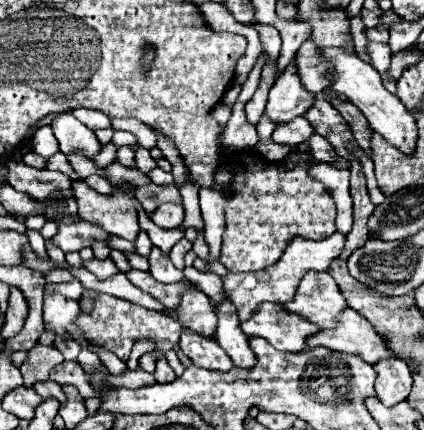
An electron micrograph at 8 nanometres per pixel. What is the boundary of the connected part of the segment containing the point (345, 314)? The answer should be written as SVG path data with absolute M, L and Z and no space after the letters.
M350 307L338 313L332 329L320 329L318 333L306 339L306 345L308 347L322 345L332 351L356 353L364 357L364 361L370 365L374 365L382 357L392 355L384 339L374 331L374 327Z

